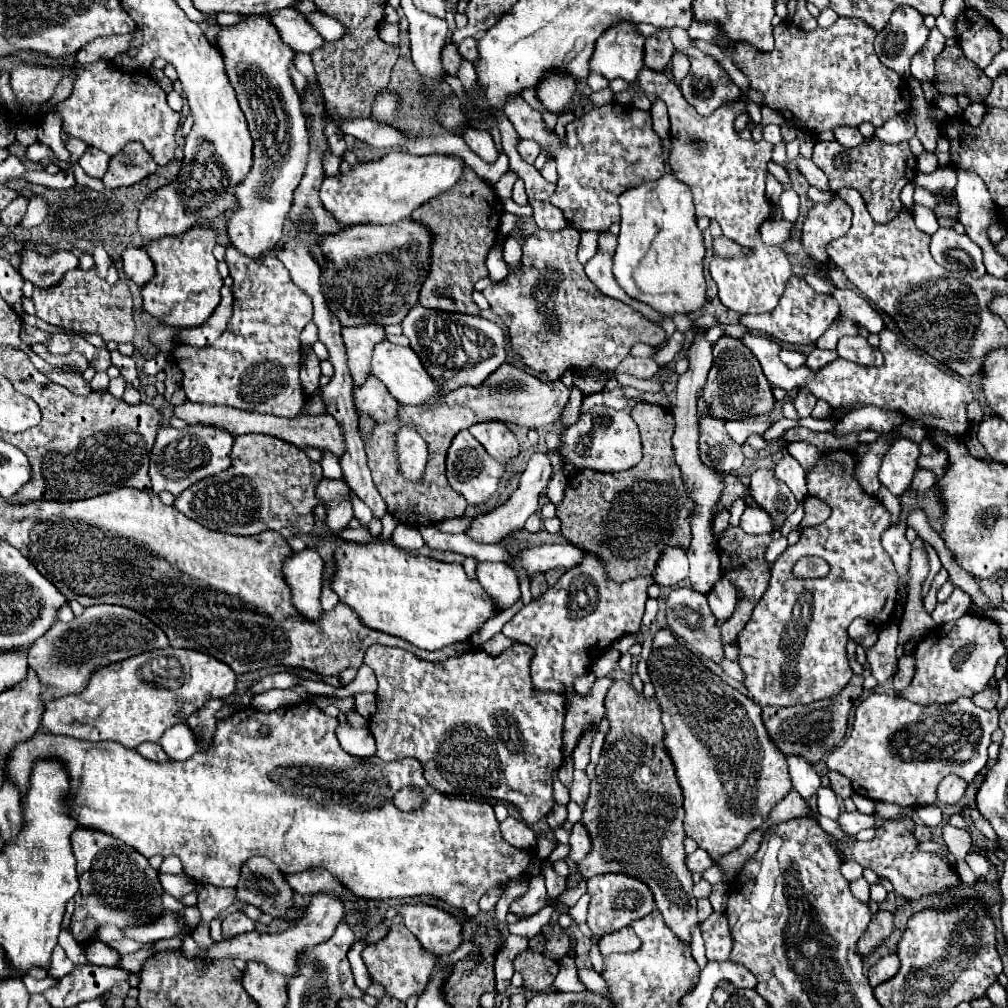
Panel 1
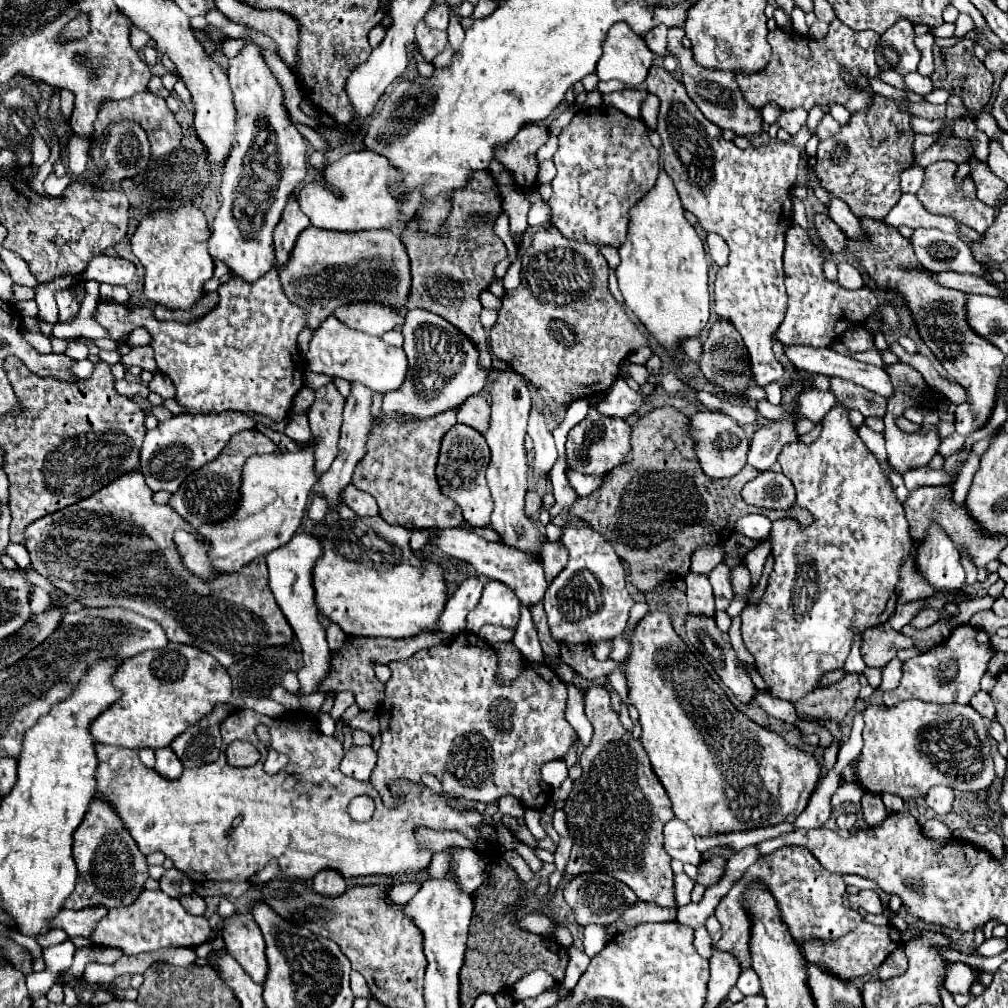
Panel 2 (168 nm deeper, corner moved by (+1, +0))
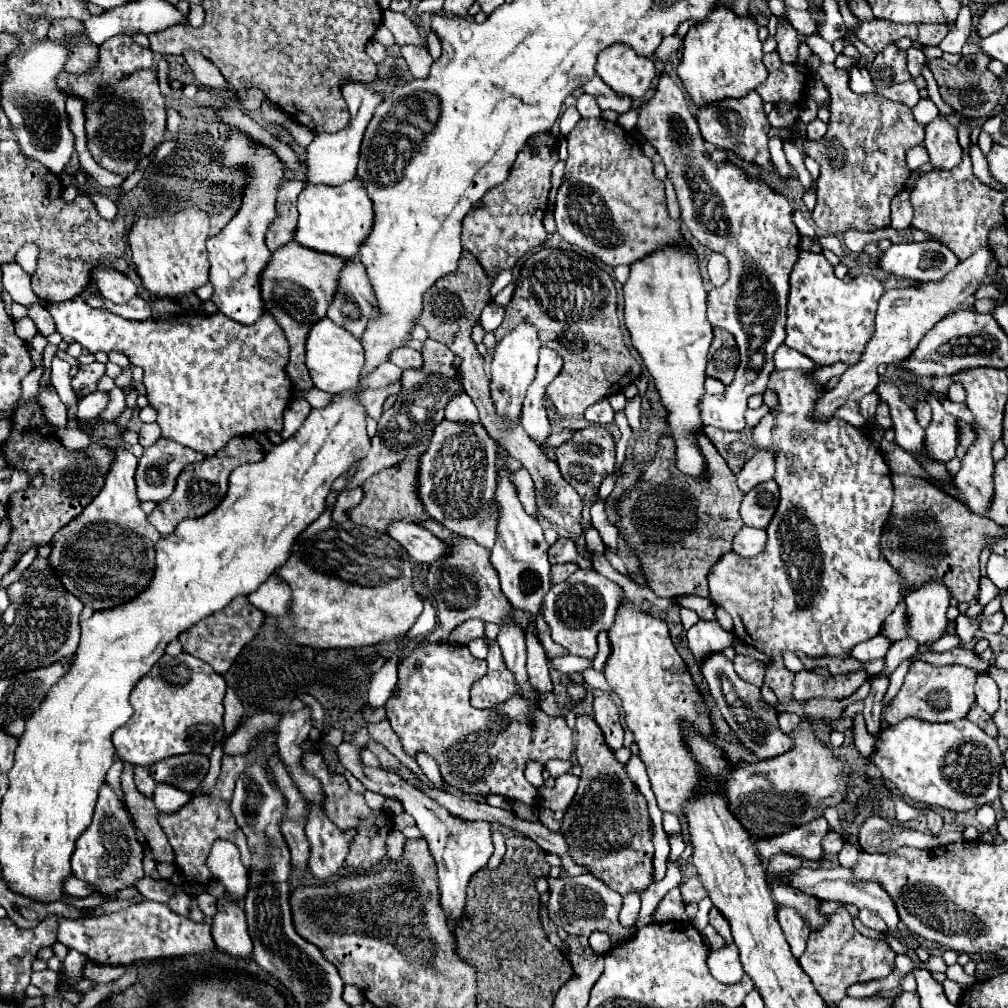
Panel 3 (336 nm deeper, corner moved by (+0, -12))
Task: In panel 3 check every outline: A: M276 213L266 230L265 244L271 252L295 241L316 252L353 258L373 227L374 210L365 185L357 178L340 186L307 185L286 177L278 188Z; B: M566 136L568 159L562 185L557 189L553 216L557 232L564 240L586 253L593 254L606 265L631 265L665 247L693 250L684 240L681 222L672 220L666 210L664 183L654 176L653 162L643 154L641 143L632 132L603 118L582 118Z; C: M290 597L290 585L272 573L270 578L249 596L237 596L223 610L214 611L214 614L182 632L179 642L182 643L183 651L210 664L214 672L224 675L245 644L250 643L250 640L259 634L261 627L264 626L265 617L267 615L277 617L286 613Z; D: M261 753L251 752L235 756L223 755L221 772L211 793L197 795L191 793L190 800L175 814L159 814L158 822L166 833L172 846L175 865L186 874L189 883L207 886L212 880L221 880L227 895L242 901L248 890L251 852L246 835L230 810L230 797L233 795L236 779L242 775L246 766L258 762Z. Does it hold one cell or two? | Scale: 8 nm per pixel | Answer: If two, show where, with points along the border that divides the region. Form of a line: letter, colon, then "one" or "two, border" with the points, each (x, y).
A: two, border (306, 184), (298, 194), (296, 201), (298, 214), (293, 230), (293, 240)
B: one
C: two, border (247, 596), (247, 600), (265, 616)
D: two, border (247, 870), (235, 845), (218, 839), (210, 846), (205, 859), (213, 877)

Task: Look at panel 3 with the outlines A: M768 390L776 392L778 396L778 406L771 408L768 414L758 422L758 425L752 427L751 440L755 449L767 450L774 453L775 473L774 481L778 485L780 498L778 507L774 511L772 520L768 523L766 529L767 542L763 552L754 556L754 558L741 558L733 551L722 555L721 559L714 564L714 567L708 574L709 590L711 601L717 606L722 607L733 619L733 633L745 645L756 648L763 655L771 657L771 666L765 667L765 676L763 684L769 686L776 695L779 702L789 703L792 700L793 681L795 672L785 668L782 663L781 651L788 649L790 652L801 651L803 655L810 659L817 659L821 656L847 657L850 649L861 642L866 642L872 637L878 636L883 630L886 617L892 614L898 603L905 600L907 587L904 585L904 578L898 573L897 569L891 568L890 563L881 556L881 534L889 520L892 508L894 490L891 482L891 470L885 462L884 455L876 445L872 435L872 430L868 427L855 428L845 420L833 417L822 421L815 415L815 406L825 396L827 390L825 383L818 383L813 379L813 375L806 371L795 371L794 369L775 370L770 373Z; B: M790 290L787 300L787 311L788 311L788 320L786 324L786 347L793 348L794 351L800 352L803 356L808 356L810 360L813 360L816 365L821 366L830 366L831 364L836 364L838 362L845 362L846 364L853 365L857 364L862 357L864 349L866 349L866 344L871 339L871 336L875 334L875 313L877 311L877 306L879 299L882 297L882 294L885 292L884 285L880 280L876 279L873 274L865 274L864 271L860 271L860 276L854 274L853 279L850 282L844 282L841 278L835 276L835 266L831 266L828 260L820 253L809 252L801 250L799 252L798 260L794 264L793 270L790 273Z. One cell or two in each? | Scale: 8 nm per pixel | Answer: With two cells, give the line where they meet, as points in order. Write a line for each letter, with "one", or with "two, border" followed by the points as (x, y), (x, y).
A: one
B: one

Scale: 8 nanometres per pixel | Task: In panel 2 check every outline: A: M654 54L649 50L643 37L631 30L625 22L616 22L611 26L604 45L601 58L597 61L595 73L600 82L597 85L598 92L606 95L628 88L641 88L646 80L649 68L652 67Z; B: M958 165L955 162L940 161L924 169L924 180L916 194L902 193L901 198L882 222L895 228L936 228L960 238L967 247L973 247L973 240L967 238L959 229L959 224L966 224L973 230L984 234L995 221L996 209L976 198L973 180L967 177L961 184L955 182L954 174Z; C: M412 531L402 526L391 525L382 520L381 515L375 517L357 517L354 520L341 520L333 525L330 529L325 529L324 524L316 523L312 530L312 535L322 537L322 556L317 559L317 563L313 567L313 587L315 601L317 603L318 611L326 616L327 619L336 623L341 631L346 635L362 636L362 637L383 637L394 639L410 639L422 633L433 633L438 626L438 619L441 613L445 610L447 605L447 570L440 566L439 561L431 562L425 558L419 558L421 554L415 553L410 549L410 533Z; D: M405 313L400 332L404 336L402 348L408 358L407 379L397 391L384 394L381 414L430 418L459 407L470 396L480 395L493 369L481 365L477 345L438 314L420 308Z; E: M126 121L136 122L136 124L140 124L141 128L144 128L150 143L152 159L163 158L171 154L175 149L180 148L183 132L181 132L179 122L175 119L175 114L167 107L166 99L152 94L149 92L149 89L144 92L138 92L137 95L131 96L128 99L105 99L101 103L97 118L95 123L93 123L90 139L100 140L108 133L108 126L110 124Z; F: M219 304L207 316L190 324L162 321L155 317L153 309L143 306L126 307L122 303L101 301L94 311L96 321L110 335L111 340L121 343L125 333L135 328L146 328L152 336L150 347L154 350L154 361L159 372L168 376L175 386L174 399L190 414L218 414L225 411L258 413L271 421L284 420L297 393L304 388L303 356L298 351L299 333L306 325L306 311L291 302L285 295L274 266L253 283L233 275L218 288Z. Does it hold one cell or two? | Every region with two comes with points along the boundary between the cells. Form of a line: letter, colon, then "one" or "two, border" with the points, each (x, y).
A: two, border (600, 81), (618, 79), (625, 86)
B: two, border (913, 195), (932, 213), (948, 215), (959, 223)
C: one
D: one
E: one
F: one

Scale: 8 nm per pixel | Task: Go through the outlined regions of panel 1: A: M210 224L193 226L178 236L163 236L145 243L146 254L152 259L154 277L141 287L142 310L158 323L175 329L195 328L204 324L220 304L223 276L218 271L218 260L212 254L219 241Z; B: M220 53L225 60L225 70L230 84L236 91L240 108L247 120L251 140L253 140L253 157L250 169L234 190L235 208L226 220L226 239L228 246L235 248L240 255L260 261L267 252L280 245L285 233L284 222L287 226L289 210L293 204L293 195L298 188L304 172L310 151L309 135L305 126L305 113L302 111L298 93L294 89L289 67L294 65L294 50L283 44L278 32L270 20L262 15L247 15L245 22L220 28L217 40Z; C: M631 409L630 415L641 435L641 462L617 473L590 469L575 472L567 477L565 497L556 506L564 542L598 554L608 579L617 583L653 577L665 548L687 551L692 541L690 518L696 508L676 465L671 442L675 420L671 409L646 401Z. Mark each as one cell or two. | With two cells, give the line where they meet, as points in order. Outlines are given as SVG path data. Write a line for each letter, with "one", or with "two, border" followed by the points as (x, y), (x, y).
A: one
B: one
C: one

